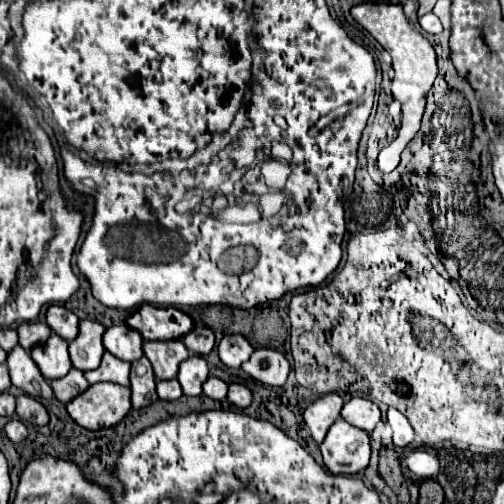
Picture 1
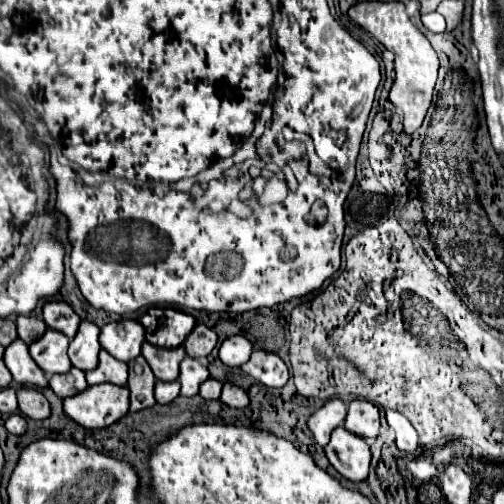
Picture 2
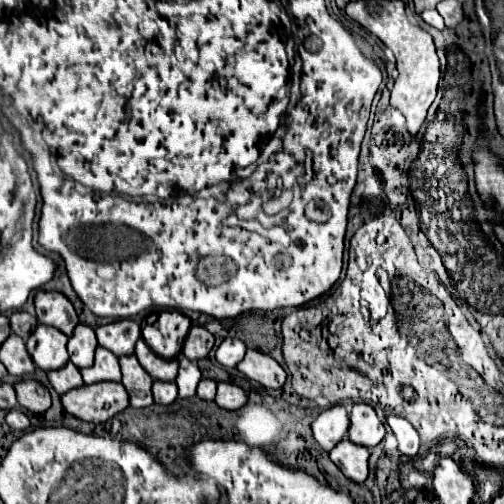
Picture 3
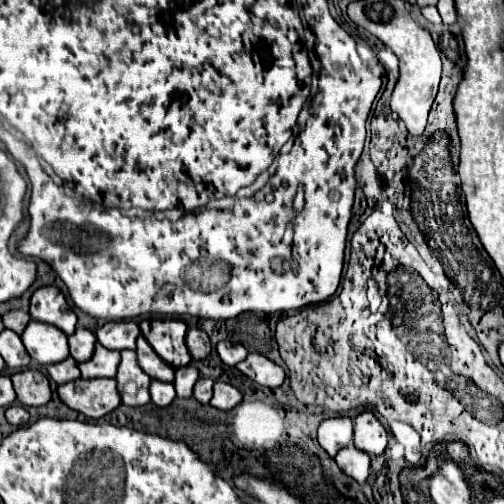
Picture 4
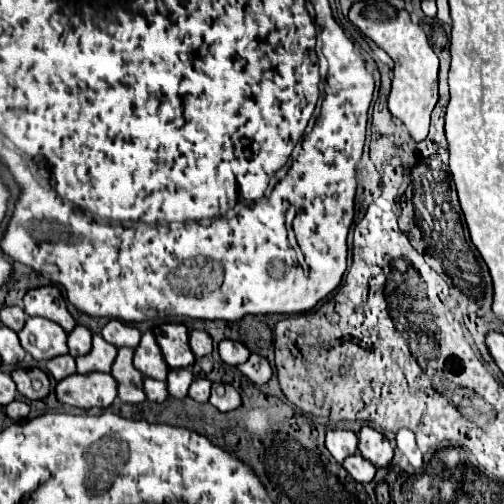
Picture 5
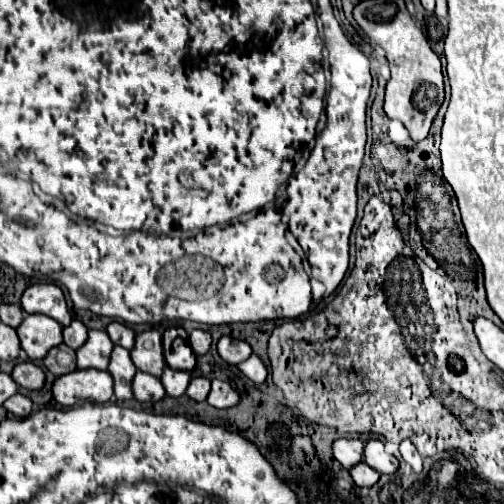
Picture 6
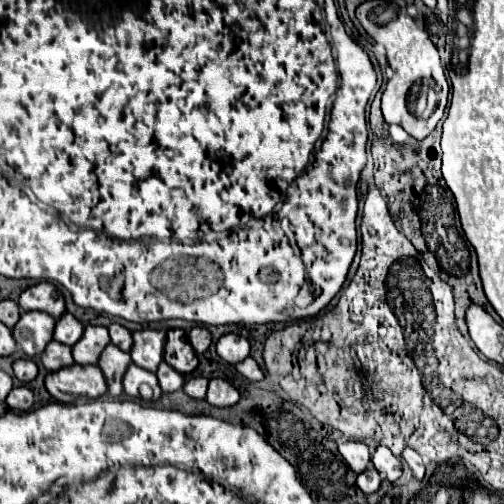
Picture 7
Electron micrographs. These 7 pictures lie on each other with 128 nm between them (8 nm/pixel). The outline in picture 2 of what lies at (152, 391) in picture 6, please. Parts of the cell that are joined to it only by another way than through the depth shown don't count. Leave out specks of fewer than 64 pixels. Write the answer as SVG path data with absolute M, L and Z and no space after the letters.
M174 380L174 382L156 382L156 402L158 404L170 404L178 394L180 394L180 382Z

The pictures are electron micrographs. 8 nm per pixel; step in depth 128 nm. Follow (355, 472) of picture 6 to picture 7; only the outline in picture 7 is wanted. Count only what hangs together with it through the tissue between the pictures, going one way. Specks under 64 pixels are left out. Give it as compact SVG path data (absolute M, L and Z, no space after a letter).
M370 464L370 468L366 468L360 476L358 476L358 488L364 494L374 494L380 488L380 474L376 472L376 468Z

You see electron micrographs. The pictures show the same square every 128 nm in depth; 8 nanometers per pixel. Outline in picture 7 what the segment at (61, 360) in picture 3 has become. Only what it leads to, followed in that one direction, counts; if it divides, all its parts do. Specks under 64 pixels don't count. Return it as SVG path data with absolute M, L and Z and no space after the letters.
M24 312L18 324L12 328L16 344L24 350L28 358L34 358L44 352L46 344L52 340L54 318L46 312Z

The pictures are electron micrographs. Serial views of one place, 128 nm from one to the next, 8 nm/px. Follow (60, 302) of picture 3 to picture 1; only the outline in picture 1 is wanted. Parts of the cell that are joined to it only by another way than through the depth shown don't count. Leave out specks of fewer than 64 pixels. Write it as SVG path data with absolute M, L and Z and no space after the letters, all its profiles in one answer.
M52 304L46 312L46 320L48 320L48 326L58 334L62 336L64 340L72 342L76 336L78 336L78 316L74 312L70 312L68 308L64 306L58 306L58 304Z

